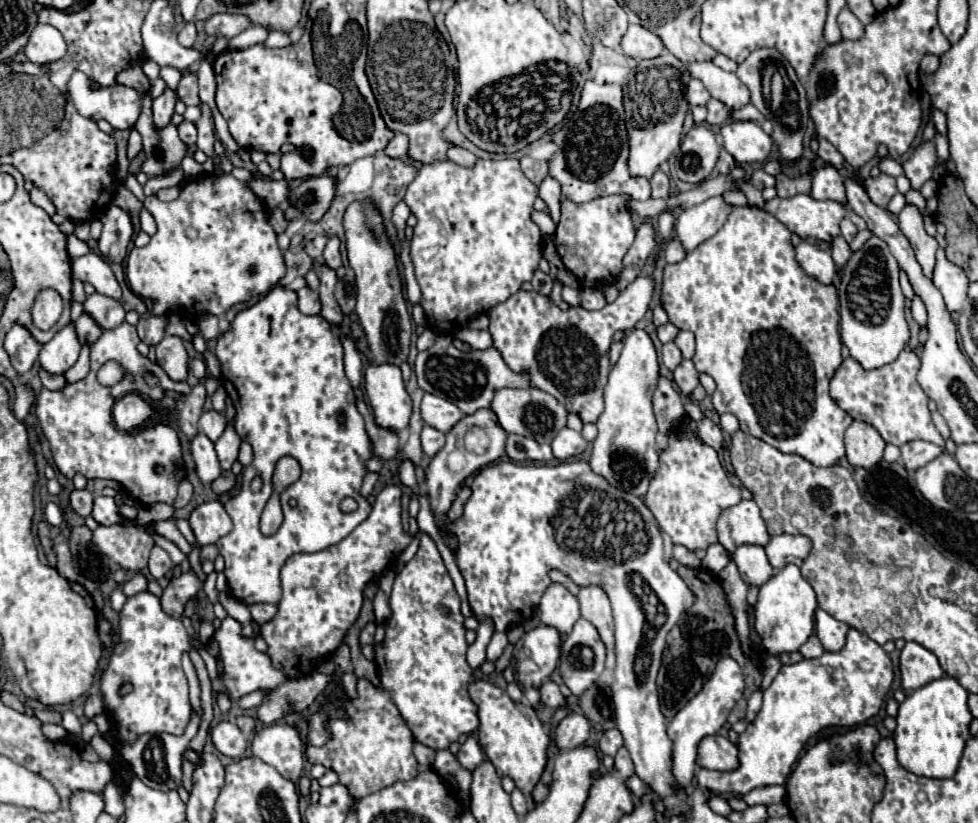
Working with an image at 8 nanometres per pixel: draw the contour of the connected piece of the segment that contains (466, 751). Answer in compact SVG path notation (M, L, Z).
M468 737L466 739L466 743L460 747L460 751L458 751L458 757L460 757L460 763L468 769L468 771L472 771L472 767L476 767L476 765L480 765L482 761L484 761L484 753L482 753L482 747L478 745L478 741L476 741L476 737Z

